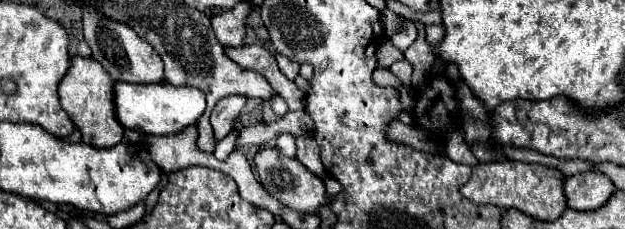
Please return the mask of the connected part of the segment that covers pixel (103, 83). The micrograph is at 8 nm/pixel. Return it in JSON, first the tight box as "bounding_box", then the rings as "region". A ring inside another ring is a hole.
{"bounding_box":[57,55,125,149],"region":[[[77,55],[71,59],[71,67],[61,79],[57,89],[61,107],[83,135],[81,141],[99,149],[115,147],[123,139],[123,131],[125,131],[123,127],[119,127],[115,119],[115,111],[111,111],[111,83],[113,79],[107,75],[107,71],[103,71],[103,67],[99,67],[99,63]]]}

